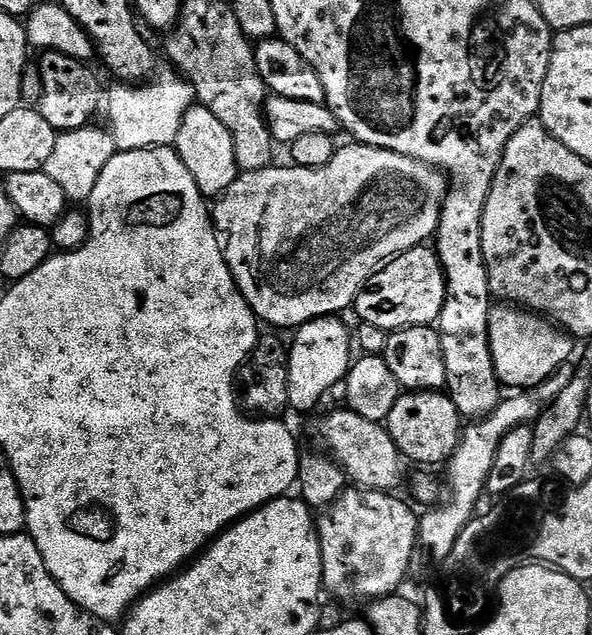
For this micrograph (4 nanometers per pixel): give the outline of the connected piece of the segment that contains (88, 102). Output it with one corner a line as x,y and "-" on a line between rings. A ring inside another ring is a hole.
46,51
40,56
41,68
41,102
39,110
47,125
54,127
58,133
74,131
80,127
90,126
94,122
93,114
97,106
103,103
103,87
97,80
95,72
88,62
64,55
62,51

